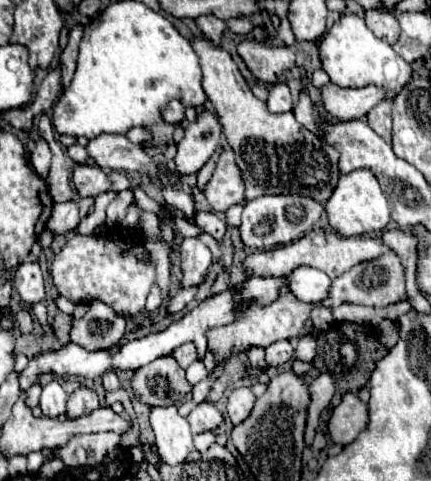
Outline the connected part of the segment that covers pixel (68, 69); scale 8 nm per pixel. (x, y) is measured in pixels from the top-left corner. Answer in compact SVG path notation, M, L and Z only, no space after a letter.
M77 24L71 34L69 34L69 42L67 48L61 54L61 70L63 70L63 86L67 86L75 74L75 66L77 66L77 56L79 56L79 44L81 44L81 36L83 36L83 26Z

